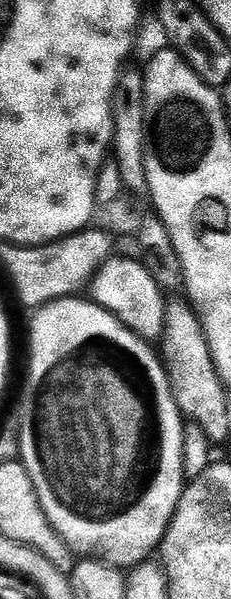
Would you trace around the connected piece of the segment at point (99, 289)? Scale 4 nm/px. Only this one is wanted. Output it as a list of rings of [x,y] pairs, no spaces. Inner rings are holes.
[[[111,256],[110,260],[98,270],[93,282],[93,300],[103,309],[113,313],[123,325],[130,328],[137,337],[147,343],[154,343],[161,338],[166,327],[167,298],[163,289],[157,285],[151,270],[141,261]]]

